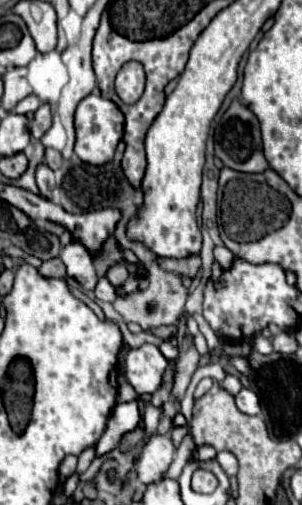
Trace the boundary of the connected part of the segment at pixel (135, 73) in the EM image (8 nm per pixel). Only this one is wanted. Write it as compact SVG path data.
M129 61L125 63L115 79L115 91L123 103L135 103L143 95L145 87L145 71L141 63Z

